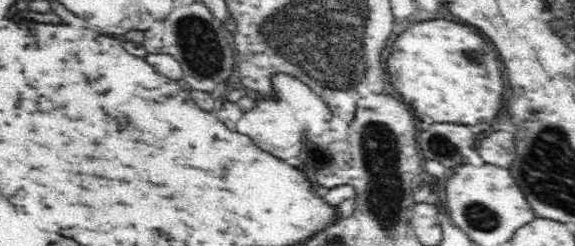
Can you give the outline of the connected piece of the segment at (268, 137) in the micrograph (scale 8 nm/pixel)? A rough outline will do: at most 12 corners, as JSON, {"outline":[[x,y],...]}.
{"outline":[[277,75],[280,98],[256,102],[236,122],[258,148],[300,154],[308,120],[333,116],[293,76]]}

